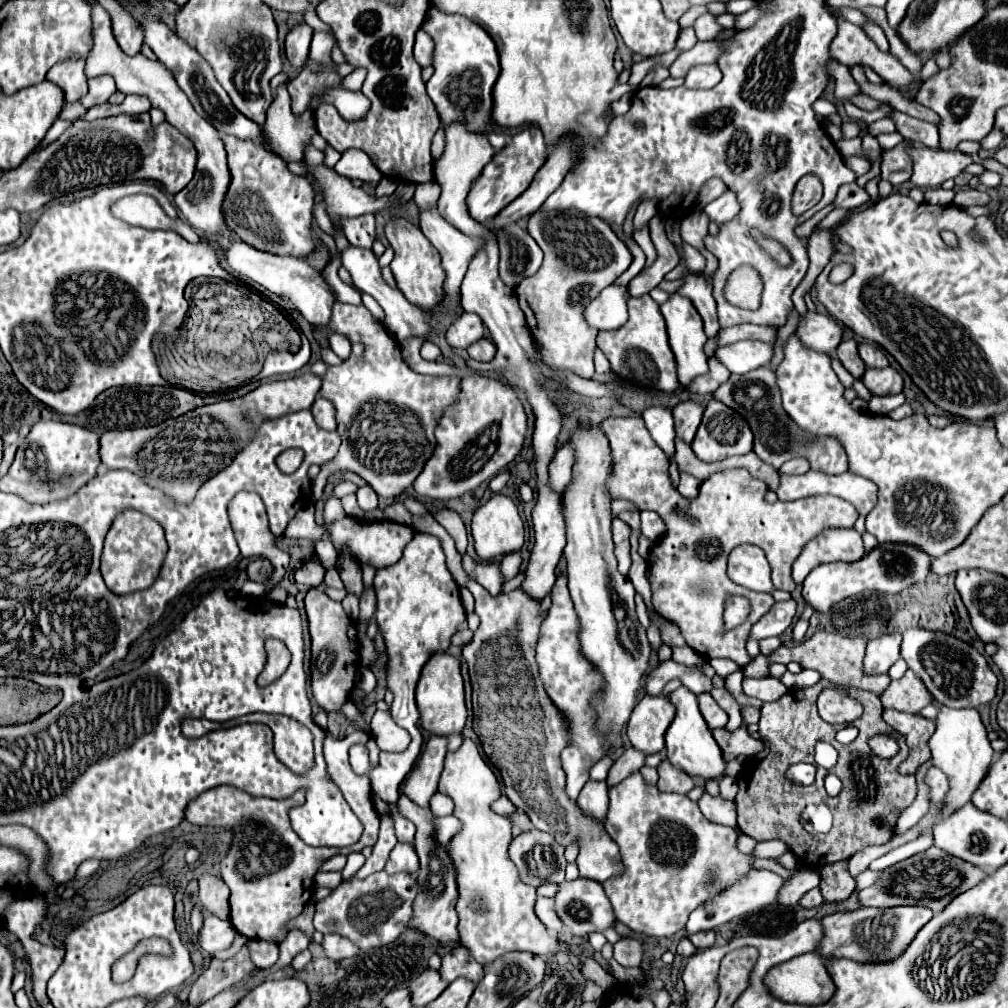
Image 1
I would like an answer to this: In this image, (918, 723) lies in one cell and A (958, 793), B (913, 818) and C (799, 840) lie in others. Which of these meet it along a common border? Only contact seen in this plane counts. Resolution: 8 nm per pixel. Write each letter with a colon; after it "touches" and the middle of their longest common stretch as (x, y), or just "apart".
A: touches (928, 740)
B: touches (921, 765)
C: touches (905, 759)

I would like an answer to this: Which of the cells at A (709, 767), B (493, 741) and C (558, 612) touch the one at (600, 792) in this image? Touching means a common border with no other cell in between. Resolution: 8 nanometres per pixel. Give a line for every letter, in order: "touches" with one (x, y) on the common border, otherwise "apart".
A: apart
B: touches (587, 814)
C: touches (581, 789)

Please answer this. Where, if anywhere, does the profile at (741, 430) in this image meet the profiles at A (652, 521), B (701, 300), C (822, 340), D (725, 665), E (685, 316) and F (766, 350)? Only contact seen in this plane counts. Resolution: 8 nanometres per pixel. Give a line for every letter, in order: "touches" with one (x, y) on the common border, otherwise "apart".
A: apart
B: apart
C: apart
D: apart
E: apart
F: apart

